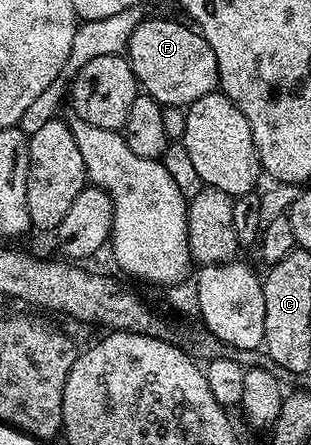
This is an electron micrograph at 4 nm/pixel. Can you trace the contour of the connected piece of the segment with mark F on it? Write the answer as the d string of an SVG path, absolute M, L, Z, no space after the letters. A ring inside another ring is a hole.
M155 17L152 21L144 19L131 32L125 50L140 90L162 106L186 107L197 103L197 99L216 92L219 83L217 55L213 55L213 47L209 47L198 28L187 25L166 21L163 17Z

